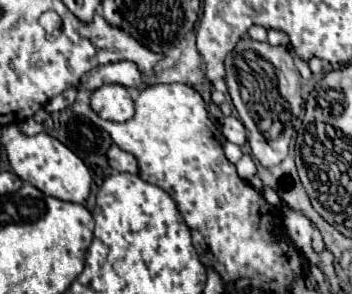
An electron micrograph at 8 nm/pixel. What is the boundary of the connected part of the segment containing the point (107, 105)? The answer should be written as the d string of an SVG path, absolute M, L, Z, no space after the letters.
M104 85L96 89L90 107L108 121L128 121L134 115L134 103L122 85Z

